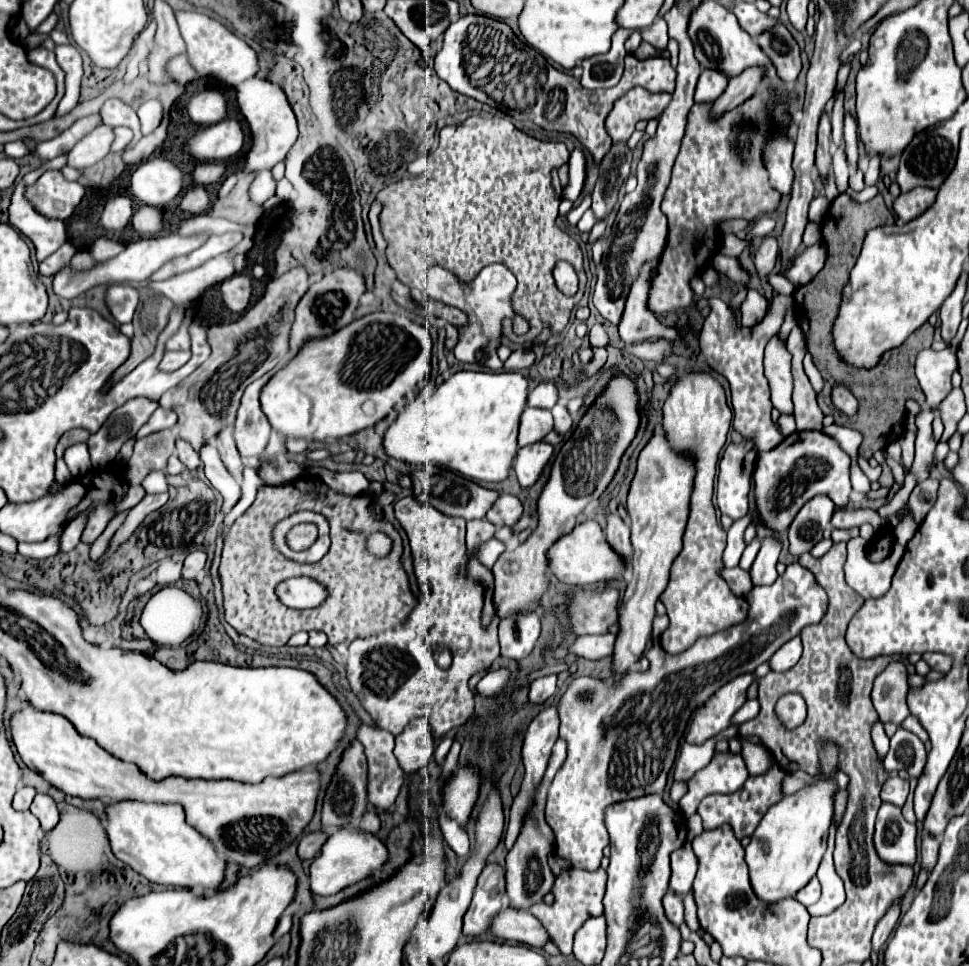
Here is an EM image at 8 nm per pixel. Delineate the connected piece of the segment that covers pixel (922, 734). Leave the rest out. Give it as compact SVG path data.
M908 716L902 724L900 724L900 728L904 728L904 730L910 730L912 734L916 734L922 742L926 742L928 740L928 736L926 736L926 730L918 724L918 720L914 720L914 716Z

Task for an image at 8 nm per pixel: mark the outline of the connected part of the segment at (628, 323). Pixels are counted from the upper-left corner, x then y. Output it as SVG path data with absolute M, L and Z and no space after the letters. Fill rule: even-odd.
M660 256L642 264L638 278L630 286L630 294L626 298L624 314L622 314L622 320L620 320L620 338L628 344L654 340L654 338L666 338L675 341L681 335L686 336L692 330L690 323L682 330L662 326L656 320L654 312L650 312L648 292L650 292L650 286L652 286L652 278L658 270L658 262L660 262Z

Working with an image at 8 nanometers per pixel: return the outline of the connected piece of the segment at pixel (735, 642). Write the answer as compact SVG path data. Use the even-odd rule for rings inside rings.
M798 562L788 564L786 572L778 576L774 584L754 586L746 594L746 600L750 604L750 616L746 622L710 636L702 636L688 650L676 656L662 652L660 644L654 644L646 652L650 660L650 668L646 672L630 670L622 680L616 680L610 686L596 678L576 678L562 696L558 704L560 738L568 744L568 758L548 790L546 822L556 836L555 853L570 860L574 868L596 870L600 866L602 850L608 846L604 810L610 804L646 794L660 794L666 788L666 778L676 760L680 748L678 744L684 736L692 710L702 706L706 698L710 698L710 694L714 694L722 684L744 672L754 672L756 666L770 660L784 642L798 636L806 624L816 624L822 618L822 612L826 612L826 592L816 584L814 576L806 572L806 568L798 566ZM582 692L588 692L586 700L582 700Z

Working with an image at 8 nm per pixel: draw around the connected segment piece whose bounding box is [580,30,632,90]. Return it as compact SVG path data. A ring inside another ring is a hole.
M620 30L614 32L612 36L612 48L606 54L598 54L598 56L590 56L582 62L584 74L580 78L582 86L588 90L598 90L598 88L612 88L618 84L618 80L622 78L622 70L624 70L624 42L626 38L630 38L632 30Z

